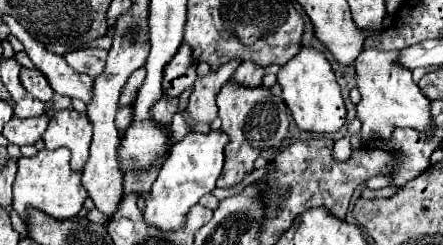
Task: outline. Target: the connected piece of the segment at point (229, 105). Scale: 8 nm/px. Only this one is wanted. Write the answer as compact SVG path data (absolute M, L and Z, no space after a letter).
M233 78L221 86L217 94L217 106L219 106L219 118L223 120L221 130L229 134L231 142L225 148L225 166L217 180L219 188L231 188L239 184L247 174L253 172L253 162L261 154L261 148L277 148L287 136L289 118L287 118L287 106L283 98L273 96L269 88L255 86L247 88Z

